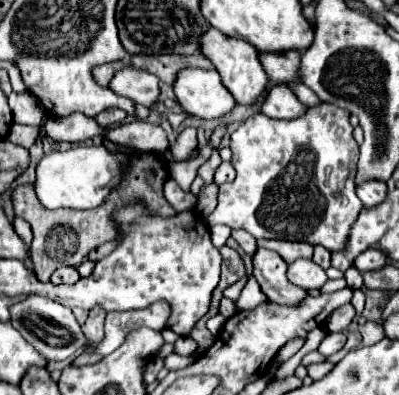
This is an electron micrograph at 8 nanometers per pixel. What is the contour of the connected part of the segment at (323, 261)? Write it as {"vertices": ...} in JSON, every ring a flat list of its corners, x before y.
{"vertices":[[320,244,314,246,314,258,312,258,316,264,320,264,324,270,330,268,330,252,326,248,322,248]]}

